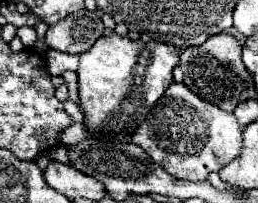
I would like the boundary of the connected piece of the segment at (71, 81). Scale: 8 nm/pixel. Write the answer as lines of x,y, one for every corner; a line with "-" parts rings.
63,71
61,77
65,79
65,83
69,87
69,99
73,99
75,103
79,103
79,99
77,99
77,75
73,71

